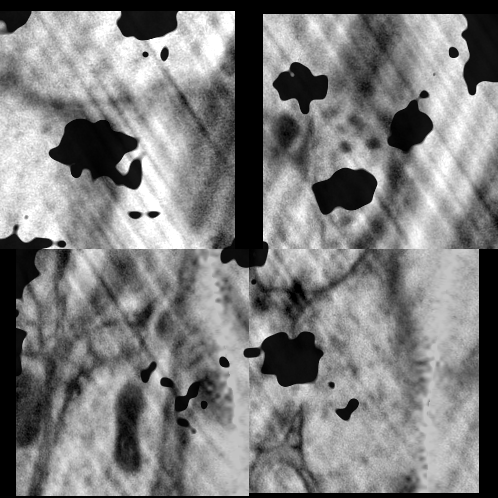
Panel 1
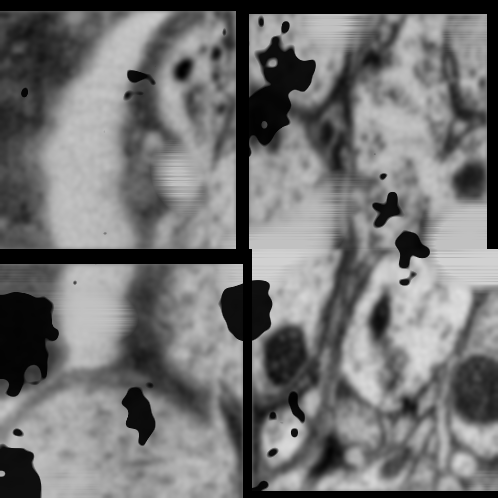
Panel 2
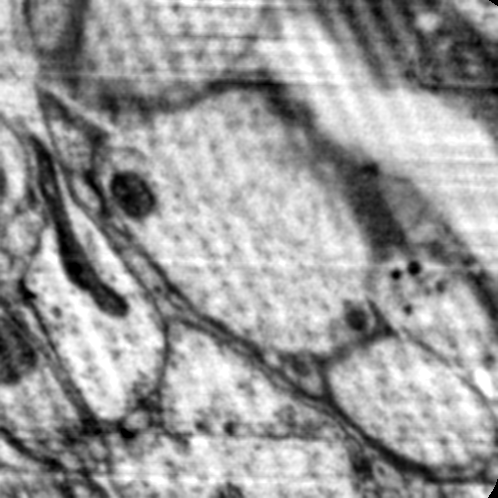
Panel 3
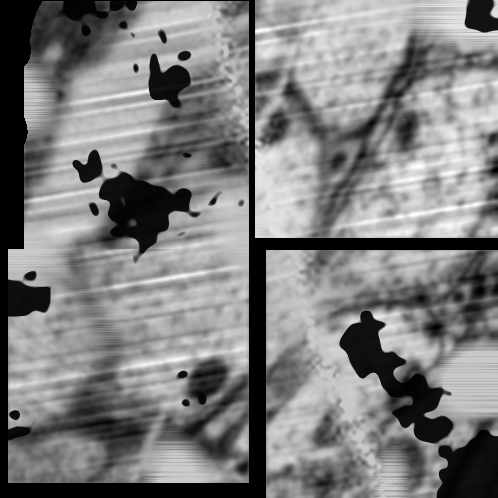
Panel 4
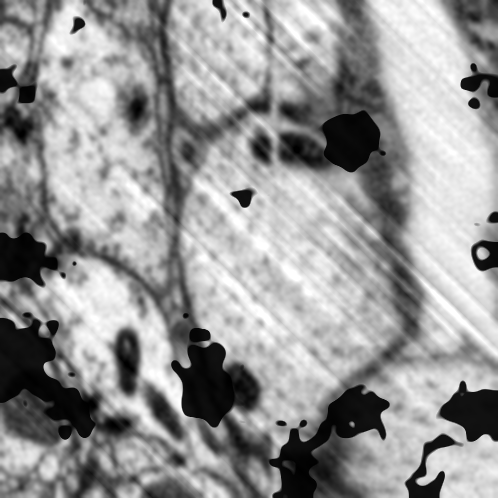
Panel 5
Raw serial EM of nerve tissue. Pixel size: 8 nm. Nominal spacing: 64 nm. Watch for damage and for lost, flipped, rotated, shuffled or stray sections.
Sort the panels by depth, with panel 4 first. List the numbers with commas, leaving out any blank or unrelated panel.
4, 5, 3, 1, 2

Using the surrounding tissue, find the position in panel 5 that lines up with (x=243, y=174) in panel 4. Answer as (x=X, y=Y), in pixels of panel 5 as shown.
(x=317, y=183)

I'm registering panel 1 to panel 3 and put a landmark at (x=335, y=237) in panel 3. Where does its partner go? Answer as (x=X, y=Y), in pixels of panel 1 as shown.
(x=333, y=52)

